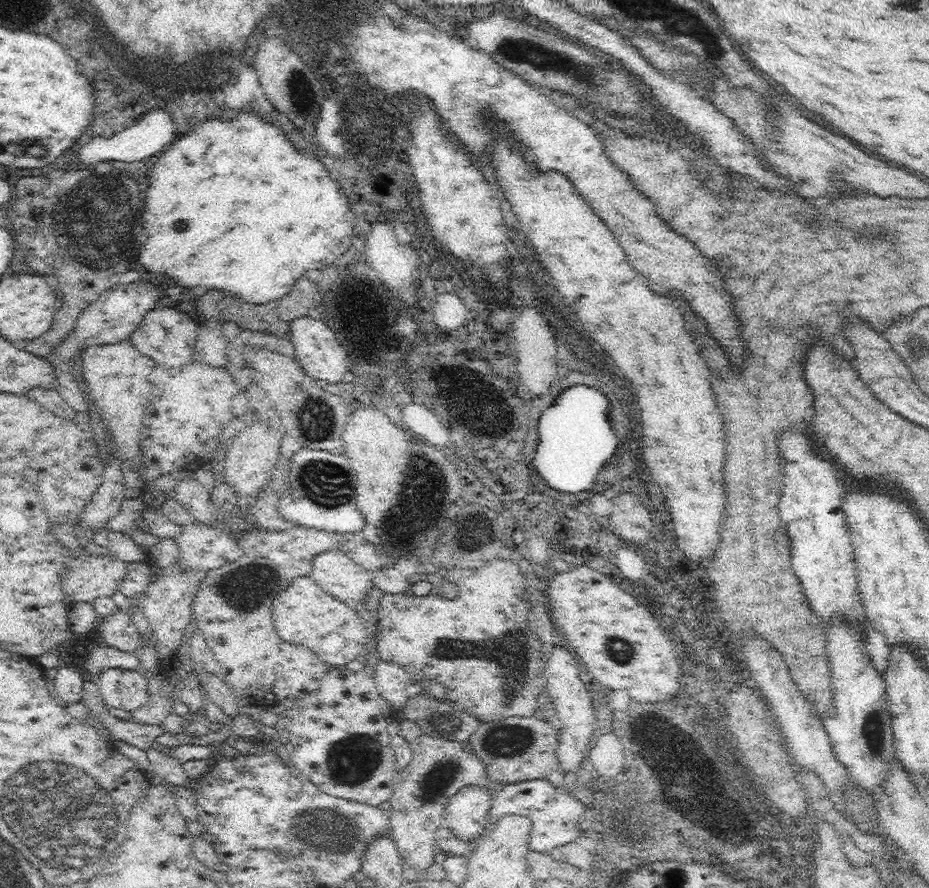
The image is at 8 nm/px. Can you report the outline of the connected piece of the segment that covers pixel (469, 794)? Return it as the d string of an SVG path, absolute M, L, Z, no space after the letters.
M462 788L446 806L443 824L462 841L476 841L482 837L488 820L488 810L492 807L491 796L478 788Z

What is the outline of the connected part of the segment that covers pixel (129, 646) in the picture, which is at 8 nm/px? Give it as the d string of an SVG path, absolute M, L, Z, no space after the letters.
M118 609L114 615L100 618L98 627L108 646L134 653L147 641L132 622L132 617Z

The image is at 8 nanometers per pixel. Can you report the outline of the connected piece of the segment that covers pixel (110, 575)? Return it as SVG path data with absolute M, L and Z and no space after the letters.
M83 553L72 557L60 572L62 589L71 602L89 602L110 596L118 590L128 570L127 562L112 554L107 556Z

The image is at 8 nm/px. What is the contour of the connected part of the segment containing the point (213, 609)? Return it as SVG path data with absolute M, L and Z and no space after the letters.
M296 526L290 530L280 532L270 531L261 527L253 527L251 530L246 530L246 532L240 533L239 535L234 533L232 536L236 539L238 546L242 548L243 555L231 563L226 563L219 569L208 570L207 577L199 585L199 590L192 600L191 605L194 613L194 620L196 620L196 626L200 628L200 632L204 634L206 643L210 646L212 652L214 652L214 658L216 658L218 668L220 668L220 677L226 681L226 684L230 686L234 694L249 702L251 711L256 711L261 708L267 708L267 706L276 705L278 702L284 701L284 698L292 698L292 696L294 696L294 698L300 699L301 697L318 690L321 687L323 676L331 669L331 667L328 666L328 664L325 663L315 652L312 652L310 648L304 648L304 646L298 646L298 644L292 646L292 644L288 644L288 642L282 642L282 640L278 638L278 634L276 634L271 612L274 598L276 598L284 588L288 588L296 577L308 575L312 572L312 558L314 558L316 554L320 554L320 552L324 552L324 550L337 550L344 535L329 533L316 528Z

